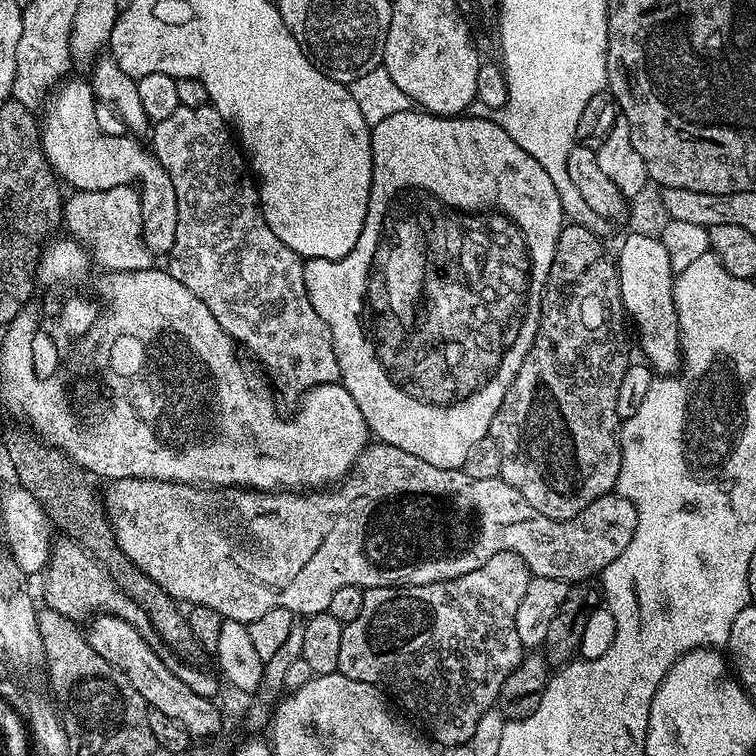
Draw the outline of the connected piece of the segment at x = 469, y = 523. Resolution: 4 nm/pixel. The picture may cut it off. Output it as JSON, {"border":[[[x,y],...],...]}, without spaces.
{"border":[[[379,442],[369,443],[368,447],[364,449],[364,453],[356,459],[356,466],[344,477],[342,483],[335,485],[334,487],[317,491],[315,494],[310,492],[294,493],[290,490],[277,490],[275,492],[262,492],[257,491],[255,494],[249,494],[247,491],[230,488],[227,490],[207,490],[202,486],[195,484],[179,484],[173,480],[147,480],[146,478],[122,478],[121,480],[113,480],[107,485],[109,487],[102,492],[102,499],[104,501],[104,507],[107,511],[108,518],[112,522],[112,529],[116,535],[116,541],[121,550],[126,554],[126,558],[130,558],[132,564],[137,564],[138,567],[151,576],[154,582],[158,582],[158,586],[162,586],[162,590],[166,590],[166,594],[172,597],[177,602],[185,602],[189,605],[195,606],[201,604],[206,606],[210,610],[218,610],[218,614],[224,617],[225,620],[236,620],[239,623],[249,625],[253,620],[262,618],[262,614],[266,614],[266,610],[274,610],[275,608],[285,608],[290,610],[293,614],[302,614],[301,617],[307,618],[318,614],[319,612],[326,612],[330,606],[330,598],[334,598],[334,590],[339,590],[342,586],[358,586],[365,590],[369,588],[409,588],[410,586],[422,586],[423,584],[433,584],[434,582],[442,582],[443,580],[453,580],[458,578],[462,574],[470,574],[470,570],[478,570],[478,566],[482,566],[482,562],[486,562],[490,558],[494,558],[494,554],[499,552],[513,552],[518,554],[526,562],[529,573],[532,576],[545,576],[546,578],[558,578],[565,582],[584,582],[592,575],[603,573],[606,566],[610,566],[610,562],[614,562],[614,558],[618,558],[618,554],[622,554],[622,550],[626,550],[626,546],[630,546],[630,538],[634,538],[634,530],[638,526],[638,514],[636,513],[636,507],[628,501],[626,498],[622,498],[619,494],[609,494],[598,498],[594,502],[590,502],[590,506],[586,506],[586,510],[582,510],[576,515],[573,520],[555,520],[554,518],[546,518],[546,514],[538,514],[538,510],[534,510],[534,506],[530,506],[530,502],[526,502],[526,498],[522,498],[522,494],[518,494],[518,490],[514,490],[514,486],[510,486],[502,479],[491,480],[487,479],[475,479],[468,478],[461,469],[458,468],[439,468],[438,466],[430,466],[430,462],[422,462],[422,458],[414,458],[414,454],[406,454],[406,450],[398,450],[398,446],[390,446],[389,444],[382,444]]]}

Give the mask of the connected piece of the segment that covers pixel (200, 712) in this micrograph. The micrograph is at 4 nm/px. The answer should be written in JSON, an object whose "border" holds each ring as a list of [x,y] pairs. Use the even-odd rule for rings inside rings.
{"border":[[[96,614],[87,621],[86,624],[87,640],[111,665],[122,670],[130,678],[131,685],[142,694],[142,698],[148,703],[149,709],[154,712],[161,712],[186,730],[189,737],[212,736],[220,728],[220,712],[216,709],[216,700],[194,694],[174,670],[170,670],[168,660],[160,657],[154,649],[151,648],[149,637],[142,635],[130,622],[126,622],[117,616],[107,614]],[[88,627],[88,628],[87,628]]]}

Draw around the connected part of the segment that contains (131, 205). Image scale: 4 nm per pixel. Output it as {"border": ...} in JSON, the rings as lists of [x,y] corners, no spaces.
{"border":[[[113,183],[104,192],[97,192],[95,190],[87,190],[88,192],[76,192],[72,197],[65,199],[62,204],[62,224],[66,229],[68,227],[67,235],[73,240],[80,241],[84,245],[85,249],[90,253],[91,259],[96,260],[101,264],[101,269],[109,272],[137,272],[143,268],[151,268],[154,264],[154,254],[146,246],[144,241],[144,223],[142,222],[142,202],[140,201],[140,193],[135,187],[127,188],[124,184]]]}

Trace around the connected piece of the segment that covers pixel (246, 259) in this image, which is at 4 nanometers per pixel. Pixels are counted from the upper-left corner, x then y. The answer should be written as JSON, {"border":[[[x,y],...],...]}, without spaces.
{"border":[[[211,106],[203,108],[180,107],[178,110],[174,110],[174,114],[170,114],[170,118],[159,121],[155,128],[151,133],[151,136],[153,136],[150,148],[156,159],[159,160],[160,165],[166,170],[166,174],[170,174],[170,182],[174,182],[174,198],[178,202],[178,230],[174,234],[174,246],[166,256],[166,260],[168,260],[166,271],[174,278],[178,278],[178,282],[182,282],[182,286],[186,286],[186,290],[190,290],[190,294],[194,294],[194,298],[202,298],[203,304],[206,305],[206,310],[210,310],[210,314],[214,314],[214,318],[218,318],[218,326],[222,326],[222,330],[226,330],[226,334],[233,342],[239,345],[245,353],[248,351],[272,375],[273,382],[282,391],[303,394],[309,388],[319,384],[337,383],[340,380],[338,358],[334,354],[330,330],[326,326],[326,322],[322,322],[322,318],[316,313],[310,298],[306,294],[304,260],[294,250],[290,250],[290,246],[286,246],[286,242],[278,242],[274,230],[270,230],[264,213],[260,211],[260,193],[257,181],[246,163],[245,153],[241,151],[237,141],[234,139],[234,132],[228,121],[223,120],[216,113],[215,108]]]}

